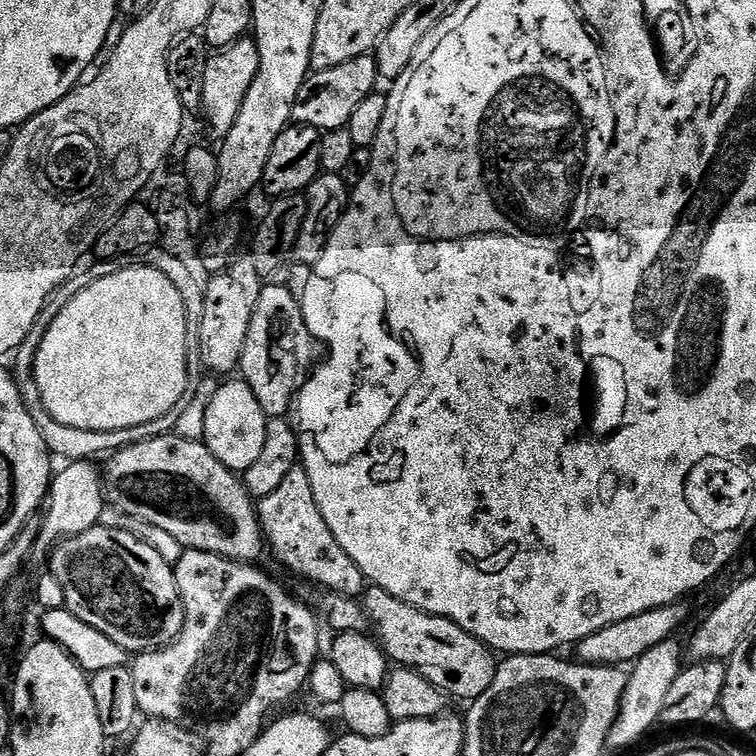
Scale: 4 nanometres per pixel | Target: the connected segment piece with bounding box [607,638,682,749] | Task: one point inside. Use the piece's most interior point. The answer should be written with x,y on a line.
649,681

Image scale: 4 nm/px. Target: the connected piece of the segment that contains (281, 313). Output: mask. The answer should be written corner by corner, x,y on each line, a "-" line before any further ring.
276,282
265,283
258,294
258,306
254,306
254,318
250,318
250,330
246,334
239,371
242,373
244,383
250,386
254,398
258,398
265,416
284,418
289,415
288,408
290,412
294,401
300,395
301,388
314,371
314,363
312,364
314,344
304,327
300,301
294,298
294,294
283,283
272,283

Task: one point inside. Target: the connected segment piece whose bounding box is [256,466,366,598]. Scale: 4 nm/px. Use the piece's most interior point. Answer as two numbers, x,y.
294,530

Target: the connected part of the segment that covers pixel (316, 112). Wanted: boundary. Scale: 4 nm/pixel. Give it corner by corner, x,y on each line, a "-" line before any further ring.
372,54
347,60
321,72
313,71
304,81
302,90
298,90
292,119
308,128
316,128
322,134
347,128
354,110
358,110
363,100
372,95
377,84
376,58

